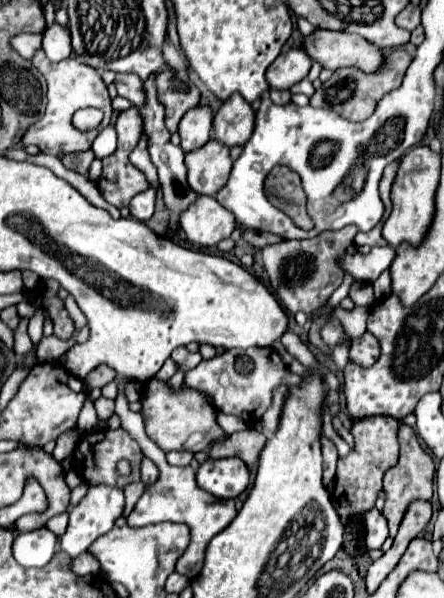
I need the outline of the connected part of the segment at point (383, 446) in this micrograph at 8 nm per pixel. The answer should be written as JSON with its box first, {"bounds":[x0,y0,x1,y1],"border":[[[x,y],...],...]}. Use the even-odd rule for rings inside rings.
{"bounds":[333,416,399,558],"border":[[[369,416],[353,422],[351,434],[355,438],[355,448],[339,458],[337,462],[337,476],[335,476],[335,490],[333,490],[333,506],[341,518],[341,522],[347,528],[355,528],[359,532],[357,538],[347,542],[343,550],[351,556],[357,558],[363,552],[363,514],[375,506],[377,496],[381,494],[381,482],[383,474],[397,464],[399,458],[399,442],[397,442],[397,430],[399,430],[399,420],[391,416]]]}

